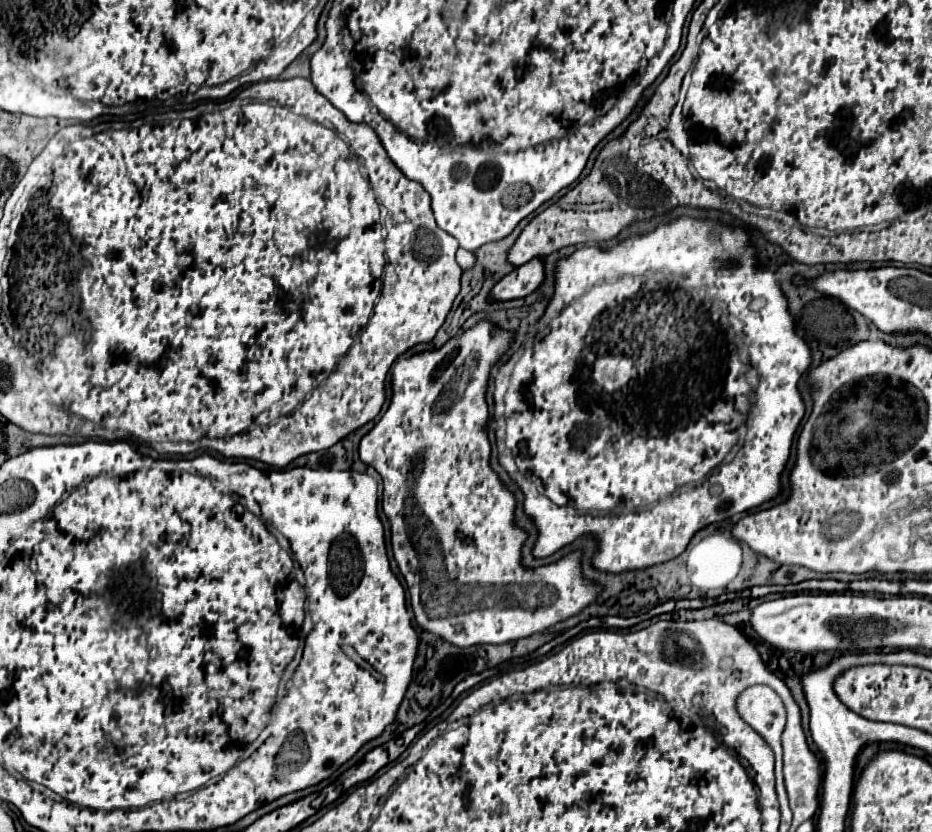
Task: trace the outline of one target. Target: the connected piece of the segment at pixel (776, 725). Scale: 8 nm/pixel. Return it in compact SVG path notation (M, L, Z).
M755 684L745 688L737 696L737 712L739 716L763 736L763 740L775 752L775 770L781 770L781 732L785 726L785 708L781 698L763 684Z

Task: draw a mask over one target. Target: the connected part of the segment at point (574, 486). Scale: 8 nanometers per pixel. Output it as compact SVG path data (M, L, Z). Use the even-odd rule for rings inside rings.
M677 218L677 220L675 220L675 222L671 222L671 224L663 224L663 226L657 226L657 230L655 230L655 232L651 232L651 234L649 234L649 236L645 236L645 238L631 238L631 240L629 240L629 242L623 242L623 244L619 244L619 246L615 246L615 248L613 248L613 250L609 250L609 252L601 252L601 250L599 250L599 248L581 248L581 250L577 250L577 252L575 252L575 254L571 254L571 256L569 256L569 258L567 258L567 260L559 260L559 262L557 262L557 272L555 272L555 280L557 280L557 284L555 284L555 296L553 296L553 300L550 300L550 301L549 301L549 304L548 304L548 306L547 306L547 308L546 308L546 311L545 311L545 316L543 316L543 318L541 318L541 319L540 319L540 321L539 321L539 323L538 323L538 325L537 325L537 333L536 333L536 335L535 335L535 337L541 337L541 338L537 338L537 340L535 340L535 344L533 344L533 346L531 346L531 352L529 352L529 354L523 354L523 356L521 356L521 358L519 358L519 362L517 362L517 364L515 364L515 368L513 368L513 367L514 367L514 363L515 363L515 362L513 362L513 364L512 364L512 357L511 357L511 358L510 358L510 359L509 359L509 360L508 360L508 361L507 361L507 362L506 362L506 363L505 363L505 366L503 366L503 368L501 368L501 370L499 370L499 374L497 374L497 378L495 378L495 391L494 391L494 404L495 404L495 408L496 408L496 409L495 409L495 412L494 412L494 414L493 414L493 417L492 417L492 419L493 419L493 421L494 421L494 422L495 422L495 423L496 423L496 424L497 424L497 427L496 427L496 430L495 430L495 435L496 435L496 438L497 438L497 446L498 446L498 456L499 456L499 461L500 461L500 464L501 464L501 466L502 466L502 467L503 467L503 468L504 468L504 469L505 469L505 470L506 470L506 471L507 471L507 472L508 472L508 474L511 474L511 476L513 476L513 478L515 478L515 480L517 480L517 484L519 484L519 488L521 488L521 490L523 490L523 492L525 492L525 512L527 512L527 514L529 514L529 516L531 516L531 518L533 518L533 520L535 520L535 524L537 524L537 528L539 528L539 538L537 538L537 544L535 544L535 554L537 554L537 556L549 556L549 554L553 554L553 552L557 552L557 548L561 548L561 546L565 546L565 544L571 544L571 542L573 542L573 540L575 540L575 538L577 538L577 536L581 536L581 534L595 534L595 536L597 536L597 538L599 538L599 542L601 542L601 548L599 548L599 554L597 554L597 556L595 556L595 558L593 558L593 566L595 566L595 568L599 568L599 570L605 570L605 572L625 572L625 570L639 570L639 568L645 568L645 566L653 566L653 564L659 564L659 562L665 562L665 560L671 560L671 558L675 558L675 556L679 556L679 554L681 554L681 552L683 552L683 550L685 550L685 548L687 548L687 544L689 544L689 540L691 540L691 536L693 536L693 534L695 534L695 532L697 532L697 530L701 530L701 528L705 528L705 526L707 526L707 524L713 524L713 522L721 522L721 520L727 520L727 518L731 518L731 516L733 516L733 514L737 514L737 512L745 512L745 510L751 510L751 508L757 508L757 506L761 506L761 504L763 504L763 502L767 502L767 500L771 500L771 498L773 498L773 496L777 496L777 494L779 494L779 490L781 490L781 486L779 486L779 474L781 474L781 470L783 470L783 468L785 468L785 462L787 462L787 458L789 458L789 452L791 452L791 442L793 442L793 434L795 434L795 430L797 430L797 426L799 426L799 422L801 422L801 418L803 418L803 414L805 414L805 404L803 404L803 400L801 400L801 396L799 396L799 390L797 390L797 382L799 382L799 378L801 378L801 376L803 376L803 372L805 372L805 370L807 370L807 368L809 368L809 364L811 364L811 352L809 352L809 346L807 346L807 344L805 344L805 342L803 342L803 338L799 338L799 336L797 336L797 334L795 334L795 326L793 326L793 318L791 318L791 314L789 314L789 312L787 312L787 300L785 300L785 298L783 298L783 292L781 292L781 290L779 290L779 288L777 288L777 282L775 282L775 274L773 274L773 272L769 272L769 270L763 270L763 268L759 268L759 264L757 264L757 260L755 260L755 250L753 250L753 248L751 248L751 244L749 244L749 236L747 236L747 232L745 232L745 228L727 228L727 226L719 226L719 224L713 224L713 222L707 222L707 220L693 220L693 218ZM729 258L733 258L733 260L735 260L735 262L737 262L737 264L735 264L735 266L733 266L733 268L723 268L723 264L725 264L725 262L727 262L727 260L729 260ZM728 310L729 310L729 312L731 312L731 314L733 314L733 316L737 316L737 318L739 318L739 320L741 320L741 322L743 322L743 340L745 340L745 344L747 344L747 350L749 350L749 358L747 358L747 362L749 362L749 366L753 366L753 368L755 368L755 370L757 370L757 372L759 372L759 384L757 384L757 388L755 388L755 390L753 390L753 402L751 402L751 406L749 406L749 412L747 412L747 402L749 402L749 400L747 400L747 394L749 394L749 392L751 392L751 388L749 388L749 386L745 386L745 378L743 378L743 372L745 372L745 368L743 368L743 370L741 370L741 360L739 360L739 358L737 358L737 354L731 354L731 346L729 346L729 342L727 342L727 338L725 338L725 334L723 334L723 326L725 326L725 320L721 320L721 318L723 318L723 316L721 316L721 315L722 315L722 314L724 314L724 313L726 313L726 312L727 312L727 313L729 313L729 312L728 312ZM659 350L661 350L661 352L665 352L665 350L667 350L667 352L671 352L671 358L665 358L665 360L663 360L663 358L653 358L653 352L659 352ZM631 366L635 366L635 370L631 370L631 378L627 378L627 386L619 386L619 388L617 388L617 386L611 386L611 384L621 384L621 378L623 378L623 374L627 374L627 372L625 372L625 370L629 370L629 368L631 368ZM505 404L507 404L507 410L509 410L509 416L507 416L507 446L509 446L509 448L511 448L511 450L513 450L513 454L515 454L515 460L514 460L514 456L513 456L513 454L512 454L512 452L511 452L511 450L509 450L509 449L505 449L505 437L506 437L506 433L505 433L505 425L506 425L506 416L505 416ZM745 416L747 416L747 420L745 420L745 426L747 426L747 434L745 434L745 444L743 444L743 446L741 446L741 448L739 448L739 450L737 450L737 452L735 452L735 456L733 456L733 460L731 460L731 462L729 462L729 464L725 464L725 462L723 462L723 458L725 458L725 456L727 456L727 452L729 452L729 450L731 450L731 446L735 446L735 442L737 442L737 438L735 438L735 436L733 436L733 438L731 438L731 430L733 430L733 428L737 428L737 426L739 426L739 424L743 424L743 418L745 418ZM535 480L541 480L541 482L543 482L543 494L541 494L541 492L537 492L537 486L535 486ZM685 484L691 484L691 492L673 492L673 490L677 490L677 488L681 488L681 486L685 486ZM577 508L583 508L583 510L589 510L589 512L591 512L591 510L599 510L599 512L615 512L615 510L617 510L617 512L631 512L631 514L589 514L589 512L583 512L583 510L581 510L581 512L579 512L579 510L577 510Z

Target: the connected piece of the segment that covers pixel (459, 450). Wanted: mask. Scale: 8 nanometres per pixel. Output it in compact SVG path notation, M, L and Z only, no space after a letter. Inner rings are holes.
M481 320L475 326L471 326L469 330L461 332L455 338L451 338L449 342L445 342L437 350L425 350L425 352L413 354L409 358L403 358L403 360L395 362L395 366L391 370L391 376L393 376L393 380L391 380L391 388L393 388L391 404L389 404L387 412L383 414L383 418L359 442L361 460L365 464L371 464L383 478L383 502L381 502L381 506L383 506L385 516L389 518L389 524L391 524L391 548L393 548L395 562L399 564L399 570L407 580L415 620L423 630L443 638L445 642L449 642L453 646L459 646L459 648L469 648L469 646L475 646L475 644L507 644L507 642L513 642L513 640L519 640L519 638L527 638L527 636L545 632L547 628L555 626L557 622L563 622L571 616L577 616L581 610L585 610L589 604L593 604L599 598L599 594L603 592L601 584L585 578L583 568L581 568L581 558L583 558L581 550L569 552L561 560L557 560L553 564L539 566L539 568L525 568L523 566L523 544L527 540L527 532L515 524L514 511L517 506L515 494L501 482L499 474L493 472L491 464L489 464L489 454L491 454L491 446L489 446L489 438L487 438L489 412L487 412L487 404L485 404L487 380L489 380L491 366L513 344L515 330L501 332L501 340L495 340L493 336L497 332L491 332L491 330L497 330L497 326L491 320ZM515 584L521 586L519 596L515 596L515 592L513 592Z

